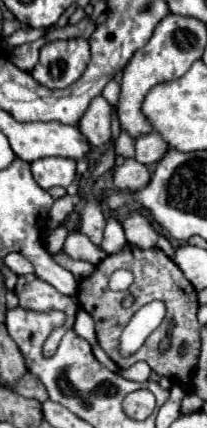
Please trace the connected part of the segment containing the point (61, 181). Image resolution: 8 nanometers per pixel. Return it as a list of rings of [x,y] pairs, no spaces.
[[[45,157],[31,163],[31,173],[43,189],[51,189],[55,185],[69,187],[77,173],[75,165],[75,159],[69,157]]]

